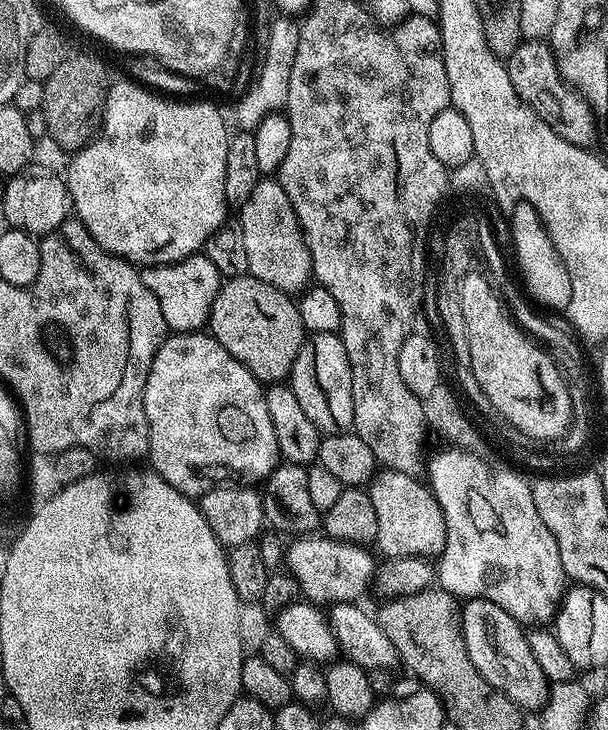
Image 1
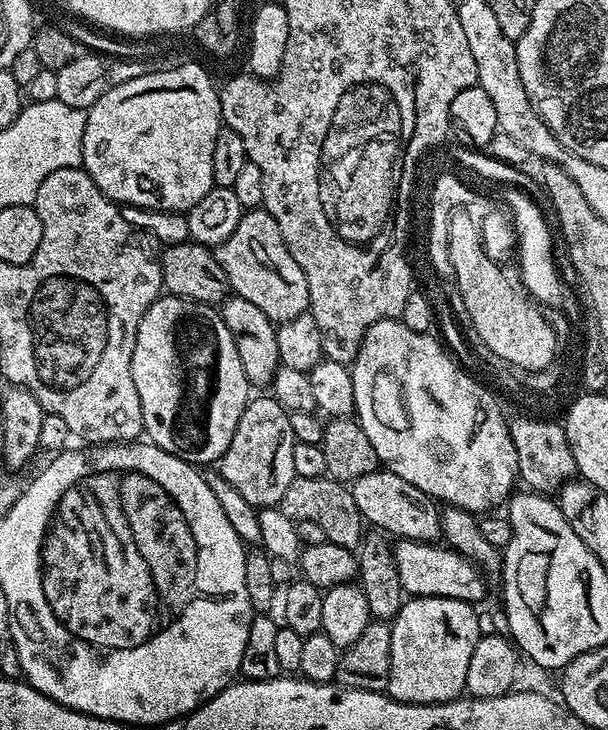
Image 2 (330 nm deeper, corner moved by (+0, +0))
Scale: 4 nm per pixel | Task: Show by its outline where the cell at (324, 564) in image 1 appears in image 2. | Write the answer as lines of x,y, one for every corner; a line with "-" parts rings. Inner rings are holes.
397,539
392,549
392,557
398,566
400,586
409,597
454,598
471,605
475,605
476,600
485,599
485,573
481,572
467,556
456,552
453,548
441,546
436,542
424,544
420,540

